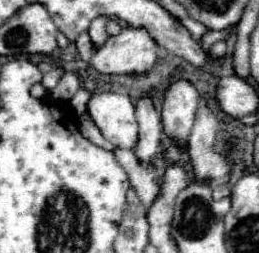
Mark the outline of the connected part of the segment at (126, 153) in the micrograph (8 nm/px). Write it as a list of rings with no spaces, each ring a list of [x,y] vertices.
[[[115,150],[115,156],[119,160],[119,164],[125,168],[129,182],[133,188],[137,188],[137,196],[141,196],[141,200],[145,200],[145,208],[149,208],[149,204],[153,204],[153,200],[157,198],[159,192],[159,178],[157,178],[157,170],[149,168],[147,164],[141,164],[131,150]]]

